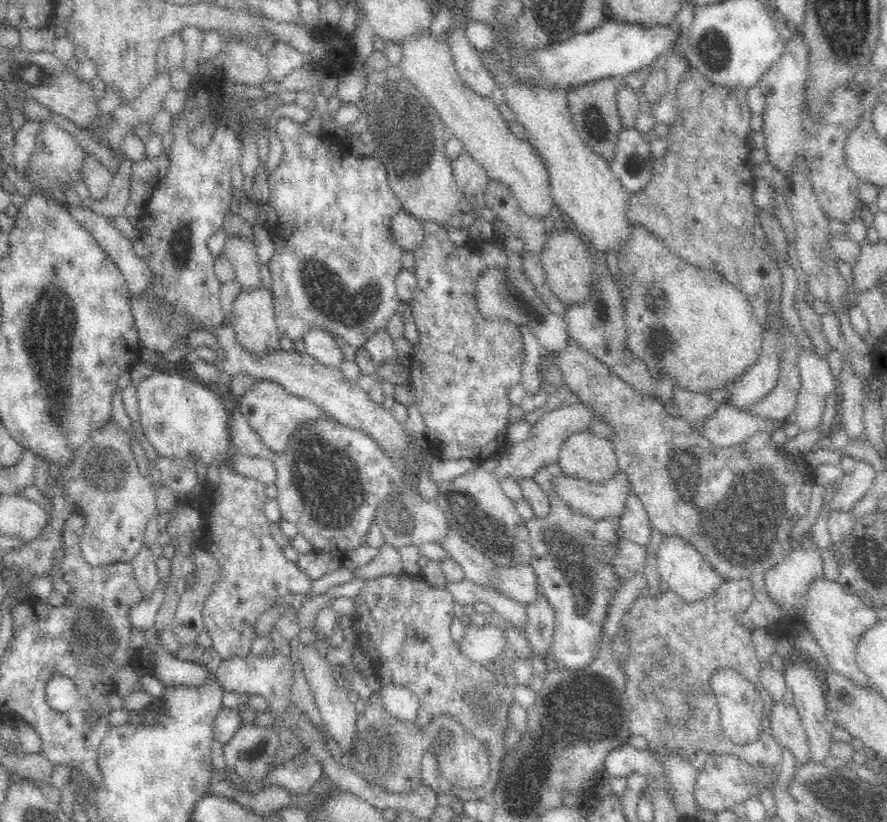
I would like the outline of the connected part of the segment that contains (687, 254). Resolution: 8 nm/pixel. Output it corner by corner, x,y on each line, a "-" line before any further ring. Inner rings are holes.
692,69
677,86
674,96
677,108
674,120
668,124
669,135
664,140
667,144
665,154
661,159
652,162
651,178
636,193
627,194
628,220
632,225
642,225
656,233
660,239
666,241
666,245
678,254
680,258
690,264
702,267
712,267
735,287
742,290
746,300
752,307
757,323
763,328
763,332
777,324
779,342
779,378
774,391
765,400
762,400
748,414
770,417
776,421
785,423
792,414
797,412
799,397
802,391
802,377
798,367
798,354
800,344
796,341
787,322
782,318
780,308
781,274
778,267
778,259
768,255
769,241
766,230
758,220
757,207
754,204
752,193
755,188
753,176
753,164
750,162
751,148
748,146
750,133
750,120
752,120
751,108
743,88
724,88
714,86
700,73
-
688,162
700,162
700,166
688,170
685,165

